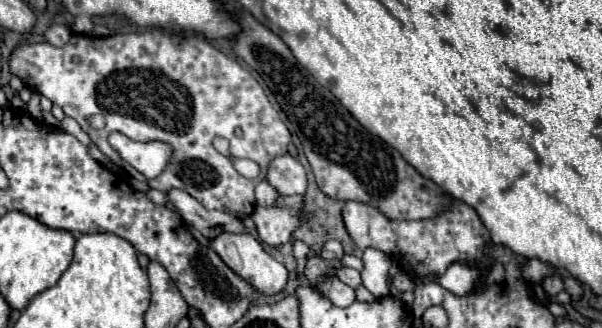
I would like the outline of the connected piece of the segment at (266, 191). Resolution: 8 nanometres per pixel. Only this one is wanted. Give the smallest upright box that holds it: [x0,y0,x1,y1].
[255,180,281,208]

